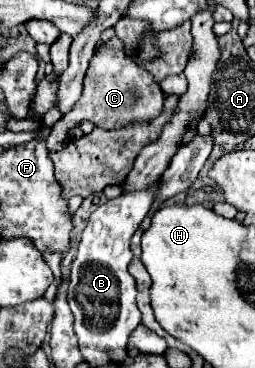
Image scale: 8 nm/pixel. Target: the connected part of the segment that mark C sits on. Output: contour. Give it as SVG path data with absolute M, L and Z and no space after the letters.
M112 38L110 42L96 48L90 60L88 72L84 76L82 96L74 104L74 108L50 128L50 134L46 140L48 148L60 150L64 144L68 144L70 130L78 128L84 120L104 130L120 128L132 120L152 120L162 112L162 102L164 102L164 94L158 82L154 80L154 76L146 68L140 68L138 64L134 64L134 60L124 54L122 40Z

